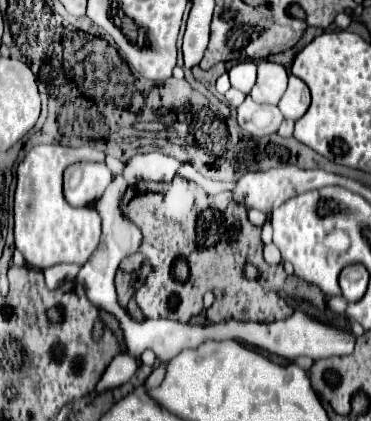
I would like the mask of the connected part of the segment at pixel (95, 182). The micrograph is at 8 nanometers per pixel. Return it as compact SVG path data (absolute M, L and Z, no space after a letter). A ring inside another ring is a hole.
M74 163L64 171L64 197L72 207L92 205L110 181L112 173L106 163Z

